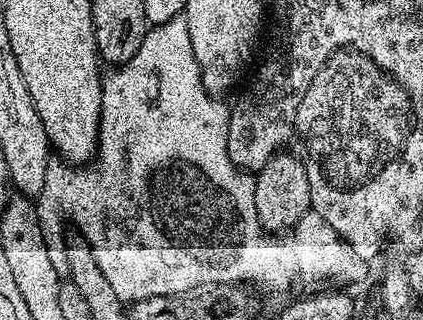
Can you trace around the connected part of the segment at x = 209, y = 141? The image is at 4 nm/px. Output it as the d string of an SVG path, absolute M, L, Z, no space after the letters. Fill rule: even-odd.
M179 16L168 20L159 26L150 26L146 31L140 48L136 48L136 56L130 62L123 62L121 66L111 69L102 79L102 99L100 100L100 120L98 121L98 152L89 164L71 165L54 156L47 161L44 172L44 188L36 199L36 209L42 235L48 248L48 256L52 259L52 268L56 268L59 276L66 274L67 239L62 239L62 214L70 217L70 222L79 230L81 241L89 246L92 256L96 256L96 264L100 264L100 272L104 272L108 284L112 284L116 296L124 304L133 304L165 294L183 294L197 286L218 286L221 282L240 282L255 284L262 282L278 266L278 286L286 290L298 281L310 286L313 282L322 282L325 278L343 278L346 282L358 282L366 274L367 263L356 252L348 248L345 241L338 237L329 224L319 214L308 212L293 227L292 232L281 235L278 246L273 242L271 235L263 231L258 222L258 213L254 203L254 184L249 173L243 172L234 165L228 152L228 128L230 111L227 103L222 103L217 97L207 94L202 86L200 68L196 64L196 56L192 52L192 40L188 40L188 24L185 17Z

